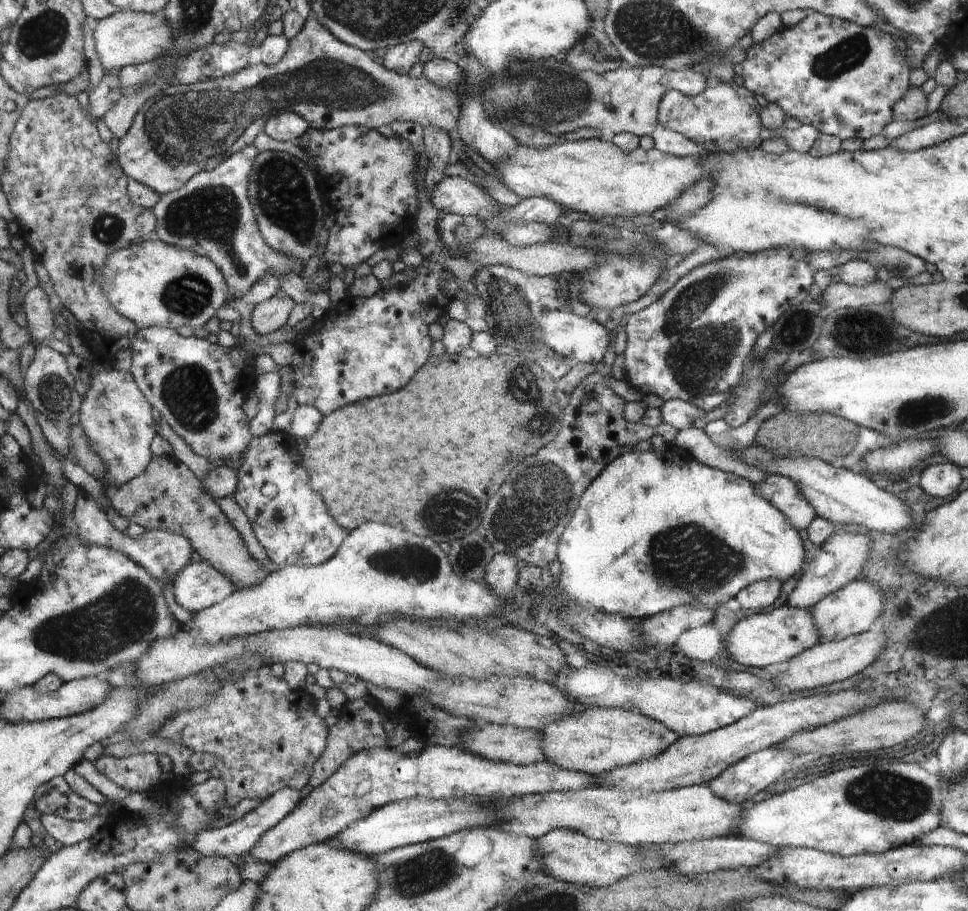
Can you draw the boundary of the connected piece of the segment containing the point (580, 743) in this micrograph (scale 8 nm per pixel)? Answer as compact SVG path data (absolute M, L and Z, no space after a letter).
M585 707L579 712L561 716L560 720L554 720L544 730L544 758L569 771L580 771L599 778L605 773L630 765L640 764L652 756L656 756L679 737L669 727L661 722L641 715L638 712L618 709L616 707Z

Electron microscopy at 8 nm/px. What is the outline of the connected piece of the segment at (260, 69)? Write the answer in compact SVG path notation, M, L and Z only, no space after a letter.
M310 10L310 14L305 18L305 24L302 31L289 41L288 50L286 54L282 56L282 60L274 66L267 66L260 63L255 66L247 66L243 70L240 70L237 74L228 74L228 76L222 76L221 78L212 78L211 80L202 80L200 83L190 85L168 85L162 90L160 97L152 98L147 102L141 113L138 114L137 121L134 122L133 129L129 134L126 134L126 138L122 140L122 146L118 150L120 158L122 158L122 166L126 168L126 173L130 174L131 179L136 178L138 182L150 186L153 190L160 192L162 195L171 194L176 190L181 190L182 186L186 186L192 178L197 177L206 168L208 170L214 170L216 166L221 166L222 162L226 162L228 158L233 158L234 154L237 154L240 150L245 149L246 146L253 145L255 137L263 132L266 122L270 117L274 117L276 112L282 113L285 111L293 111L298 114L300 118L304 118L311 128L318 130L336 129L339 127L346 127L347 125L353 125L358 127L364 127L366 129L378 129L382 125L391 125L395 121L411 121L421 124L423 128L432 125L434 128L446 131L448 133L452 128L457 127L457 122L460 113L460 103L458 101L458 95L454 91L454 88L442 88L436 86L429 79L422 76L421 78L410 78L408 75L397 74L396 71L390 71L384 66L384 64L377 64L368 56L365 51L359 50L357 47L349 46L340 39L336 39L329 28L318 19L318 14L314 10Z

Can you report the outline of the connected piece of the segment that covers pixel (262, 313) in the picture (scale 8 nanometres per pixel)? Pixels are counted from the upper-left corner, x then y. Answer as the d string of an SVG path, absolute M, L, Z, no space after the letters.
M281 289L276 295L256 306L250 316L250 326L258 335L266 335L279 330L286 324L294 302Z

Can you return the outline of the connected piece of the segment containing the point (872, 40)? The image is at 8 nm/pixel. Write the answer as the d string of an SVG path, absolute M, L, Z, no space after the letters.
M816 11L796 25L780 28L764 42L753 43L741 64L740 83L753 95L762 94L803 125L815 126L841 141L846 138L869 139L880 134L893 121L893 106L905 98L910 88L908 59L888 33Z

